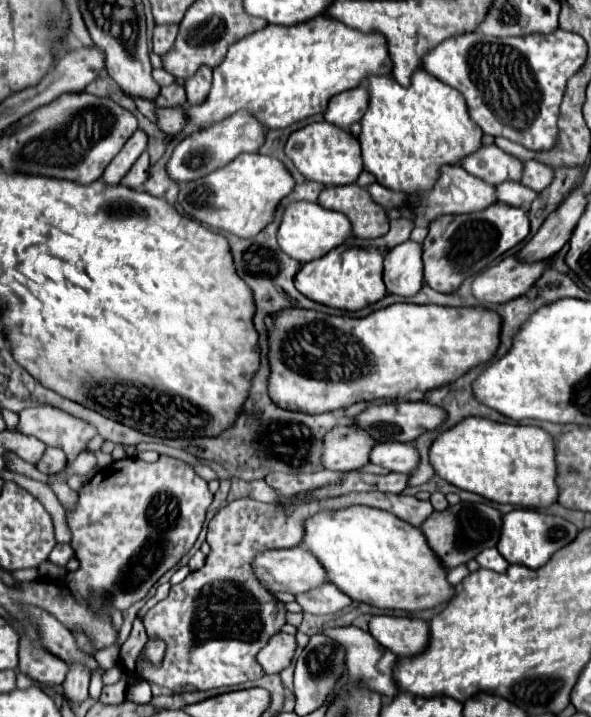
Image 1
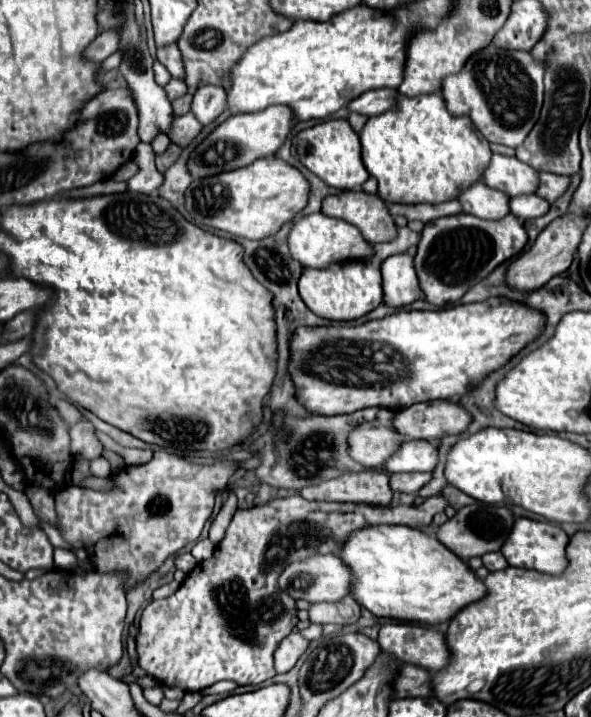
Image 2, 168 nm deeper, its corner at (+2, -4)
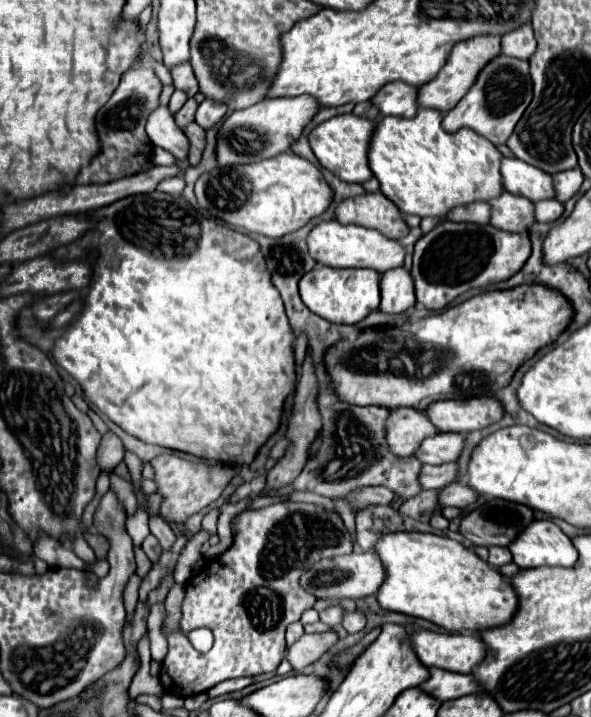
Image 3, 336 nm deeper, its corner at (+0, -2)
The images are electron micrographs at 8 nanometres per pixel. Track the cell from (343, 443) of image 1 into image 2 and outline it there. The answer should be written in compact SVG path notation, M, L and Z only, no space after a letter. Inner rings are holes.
M362 422L354 426L348 436L348 454L364 468L378 468L398 450L402 440L404 438L394 432L390 422Z

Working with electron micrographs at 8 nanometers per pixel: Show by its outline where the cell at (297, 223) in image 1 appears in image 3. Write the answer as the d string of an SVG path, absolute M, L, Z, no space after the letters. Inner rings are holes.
M336 220L320 222L310 232L308 250L310 250L310 256L324 266L332 266L332 268L372 268L378 274L384 274L392 268L398 268L400 264L404 264L404 256L406 256L406 248L398 240L384 238L384 234L380 234L378 230L370 230L370 228L364 228L364 226L354 226L354 224L342 226Z

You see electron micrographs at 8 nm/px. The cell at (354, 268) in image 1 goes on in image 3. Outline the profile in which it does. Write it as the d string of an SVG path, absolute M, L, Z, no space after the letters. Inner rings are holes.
M314 266L312 272L308 272L300 280L300 296L304 304L316 312L318 316L324 316L326 320L332 320L336 324L358 324L364 320L370 312L378 310L380 304L380 288L378 288L380 274L374 270L352 270L352 268L330 268L330 266Z

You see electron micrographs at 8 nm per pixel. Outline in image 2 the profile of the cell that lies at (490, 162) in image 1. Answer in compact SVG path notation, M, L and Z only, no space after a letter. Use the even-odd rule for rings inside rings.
M492 154L492 160L482 174L482 182L506 192L508 196L534 194L538 186L538 172L520 162L516 156Z

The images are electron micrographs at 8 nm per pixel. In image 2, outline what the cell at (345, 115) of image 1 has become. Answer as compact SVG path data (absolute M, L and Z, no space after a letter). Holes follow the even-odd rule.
M378 88L378 90L368 90L354 98L346 108L348 112L356 112L362 116L376 116L394 106L394 90L388 88Z

